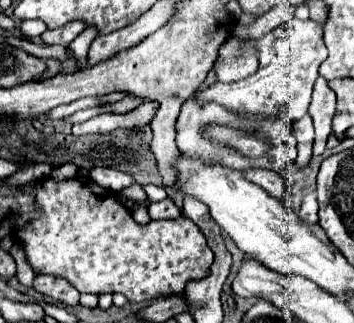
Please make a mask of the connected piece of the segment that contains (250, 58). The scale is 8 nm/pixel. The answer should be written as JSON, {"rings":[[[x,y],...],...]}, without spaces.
{"rings":[[[228,38],[228,42],[220,46],[214,72],[220,82],[236,82],[252,74],[252,64],[258,64],[256,40],[238,42],[238,38]]]}

